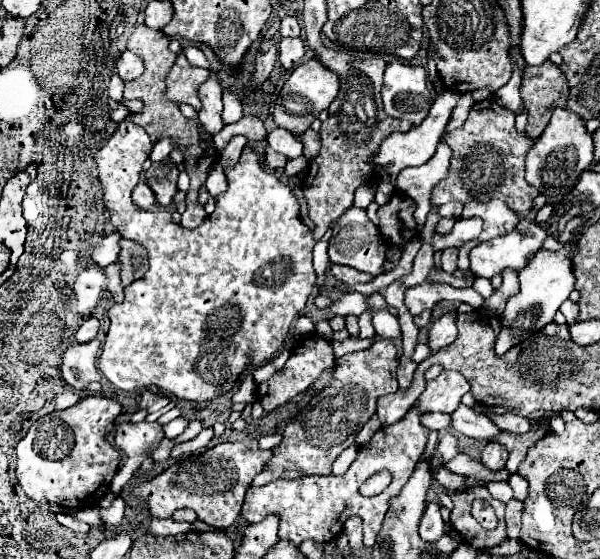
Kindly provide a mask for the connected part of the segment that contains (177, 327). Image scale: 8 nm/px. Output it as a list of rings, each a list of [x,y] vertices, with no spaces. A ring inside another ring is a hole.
[[[129,120],[121,122],[119,130],[113,134],[113,138],[101,148],[95,152],[95,162],[97,162],[97,170],[99,170],[99,182],[103,184],[103,202],[105,202],[105,208],[109,210],[109,220],[111,224],[115,226],[117,232],[123,234],[123,238],[129,238],[129,240],[135,240],[139,242],[141,246],[147,248],[149,252],[149,272],[145,272],[145,276],[133,284],[129,284],[125,288],[125,300],[121,304],[115,304],[111,306],[109,310],[109,332],[107,332],[107,338],[105,338],[105,344],[103,344],[103,352],[101,352],[101,358],[99,358],[99,368],[101,372],[105,374],[105,378],[119,390],[139,390],[139,388],[151,388],[151,390],[159,390],[159,392],[169,392],[177,398],[183,398],[183,400],[191,400],[191,402],[209,402],[225,392],[231,392],[237,388],[237,380],[241,378],[241,374],[249,372],[249,370],[255,370],[257,366],[261,366],[263,362],[271,360],[283,346],[285,338],[287,338],[287,332],[291,328],[291,322],[299,316],[299,312],[305,308],[305,302],[315,286],[315,272],[313,272],[313,262],[311,262],[311,252],[313,252],[313,246],[315,246],[315,240],[311,236],[311,230],[299,220],[299,202],[295,198],[295,194],[291,192],[291,188],[283,182],[279,182],[273,174],[265,172],[265,168],[261,166],[259,162],[259,156],[255,152],[251,152],[249,148],[243,150],[239,162],[233,166],[233,168],[227,168],[225,174],[227,174],[227,182],[229,182],[229,188],[225,194],[221,194],[217,198],[217,208],[211,216],[205,218],[205,222],[195,228],[195,230],[187,230],[183,226],[177,226],[171,222],[171,214],[169,212],[151,212],[151,210],[141,210],[133,204],[131,200],[131,192],[133,188],[137,186],[139,182],[139,176],[141,176],[141,170],[143,170],[143,162],[147,160],[149,152],[151,152],[153,144],[149,140],[149,136],[145,134],[145,130]]]

